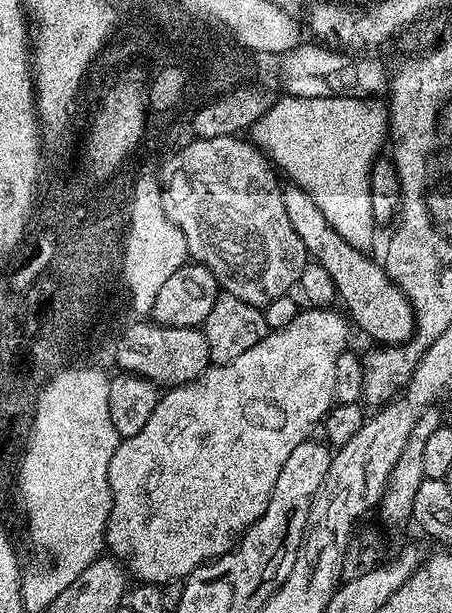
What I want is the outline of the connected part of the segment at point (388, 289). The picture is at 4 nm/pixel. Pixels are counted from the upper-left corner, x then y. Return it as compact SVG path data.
M290 186L285 189L284 210L288 210L292 228L304 242L307 257L331 275L337 299L346 303L345 311L357 331L359 328L364 335L371 336L373 343L378 346L404 344L413 338L414 308L405 294L390 281L385 267L379 261L377 264L369 260L365 251L344 242L344 238L340 238L340 234L328 226L328 220L324 214L320 214L320 206L316 206L314 199L302 188Z

